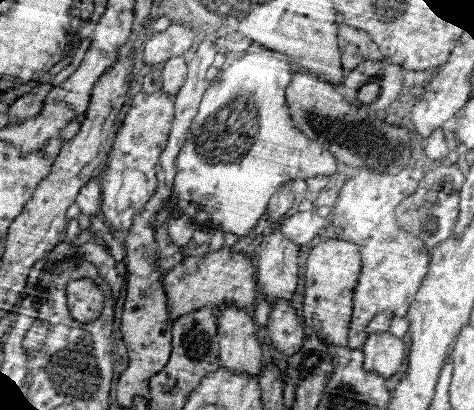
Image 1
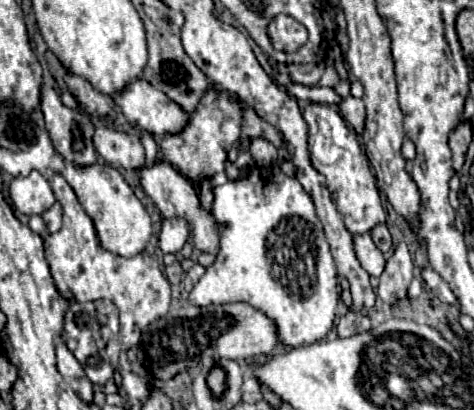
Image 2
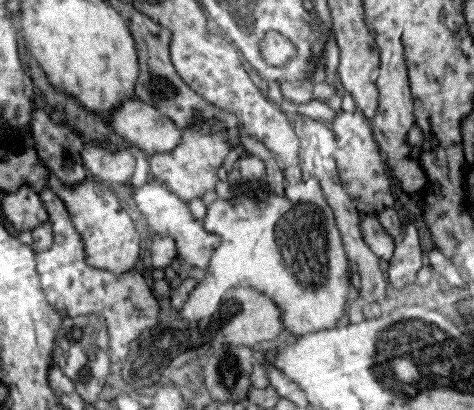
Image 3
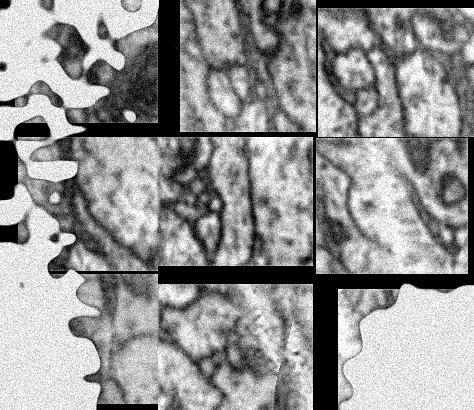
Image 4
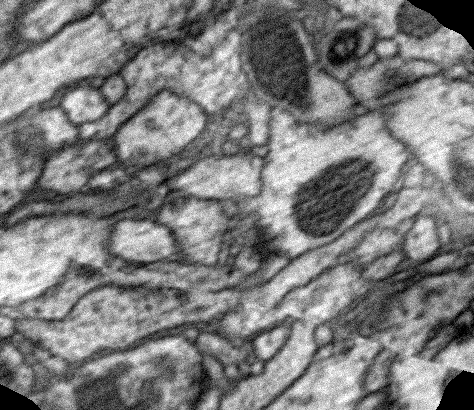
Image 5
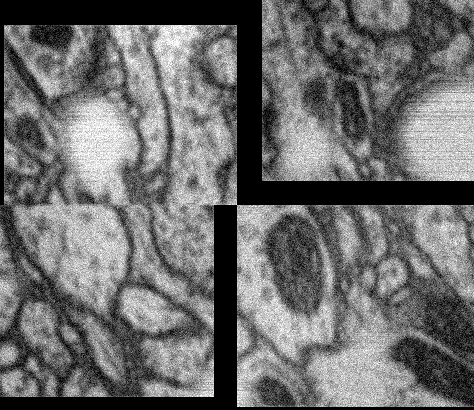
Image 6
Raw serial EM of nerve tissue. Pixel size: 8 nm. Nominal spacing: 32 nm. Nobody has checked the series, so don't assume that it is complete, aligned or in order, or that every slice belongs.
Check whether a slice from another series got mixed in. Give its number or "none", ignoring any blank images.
none

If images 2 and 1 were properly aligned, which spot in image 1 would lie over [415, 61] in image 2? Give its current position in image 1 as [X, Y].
[8, 191]

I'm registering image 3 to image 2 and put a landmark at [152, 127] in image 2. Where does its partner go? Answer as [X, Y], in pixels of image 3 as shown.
[142, 142]

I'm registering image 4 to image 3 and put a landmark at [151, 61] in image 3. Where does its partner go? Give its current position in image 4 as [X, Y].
[328, 204]

